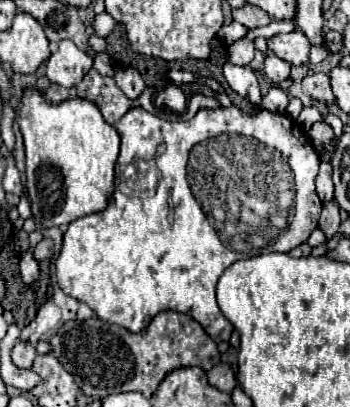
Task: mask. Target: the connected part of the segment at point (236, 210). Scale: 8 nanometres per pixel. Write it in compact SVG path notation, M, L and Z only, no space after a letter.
M135 106L135 110L129 110L123 118L119 118L119 122L115 122L115 130L121 136L121 150L119 150L117 164L129 164L135 158L153 158L157 144L165 142L167 150L165 150L163 156L157 158L157 168L161 172L159 184L157 184L157 194L149 196L149 198L133 198L133 196L127 196L127 194L121 194L121 192L113 192L105 210L73 220L69 224L67 232L63 234L63 248L61 248L61 254L59 254L57 264L55 264L57 266L55 274L57 274L59 288L65 294L85 302L101 320L119 324L119 326L127 328L129 332L145 330L149 320L155 314L163 312L163 310L177 310L177 312L185 312L185 314L193 316L207 330L207 334L215 342L229 340L229 336L233 332L233 324L221 314L221 310L217 306L215 284L217 284L219 276L225 272L225 268L229 268L237 260L247 260L247 258L255 258L259 254L271 254L271 252L283 252L285 254L285 252L293 250L295 246L307 242L309 234L319 224L319 214L321 214L321 208L323 208L321 200L319 200L319 196L315 192L315 176L319 172L319 162L321 162L317 150L313 148L309 138L301 132L301 128L295 126L295 122L291 118L287 118L285 114L277 114L277 112L269 112L269 110L257 110L255 114L243 114L235 106L217 108L217 110L201 108L187 122L167 122L167 120L161 120L161 118L149 114L141 106Z

